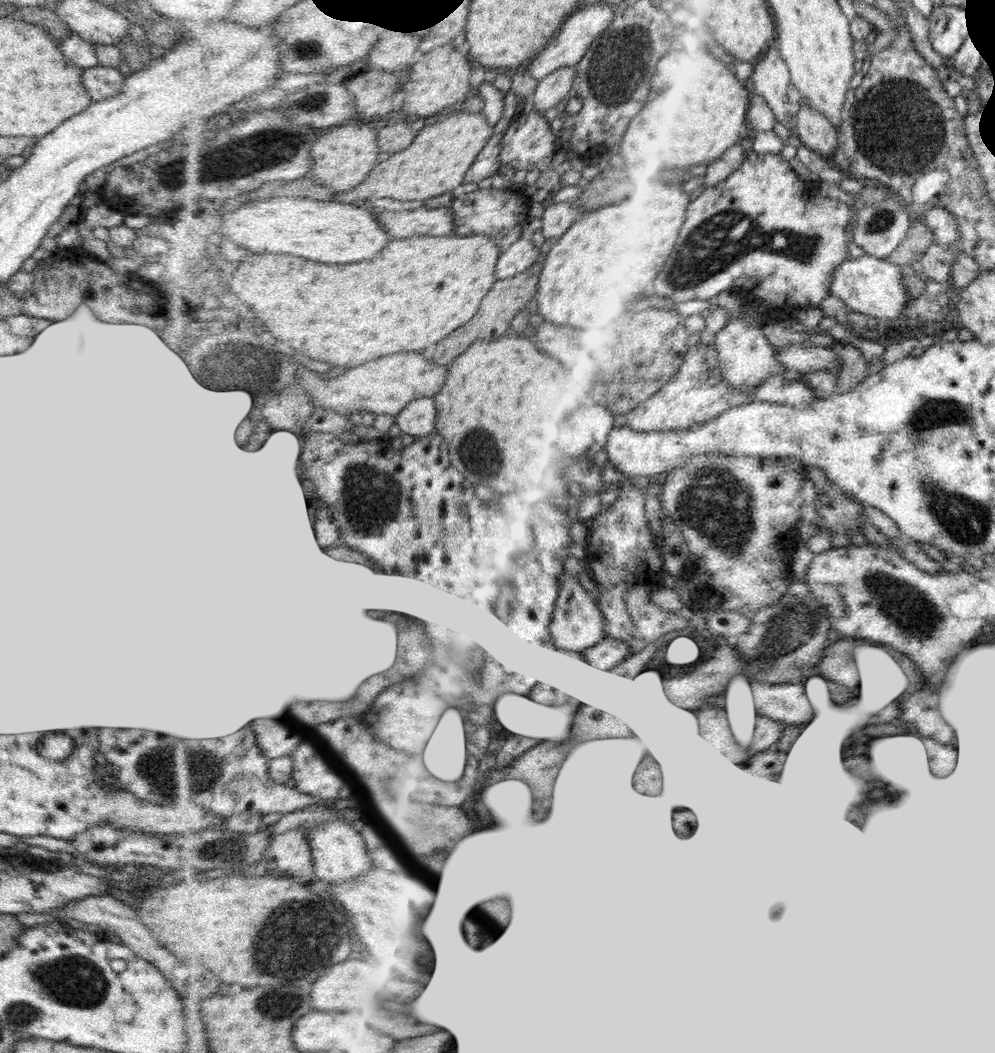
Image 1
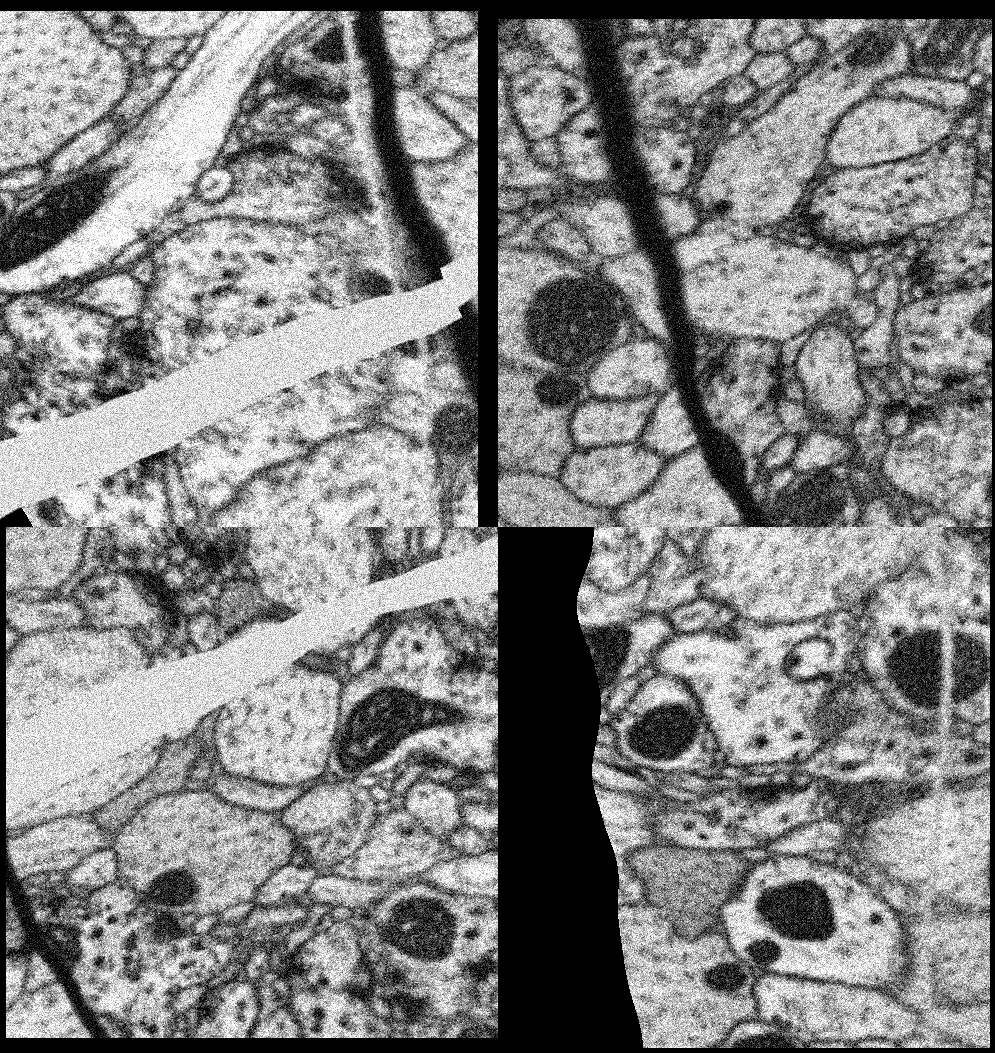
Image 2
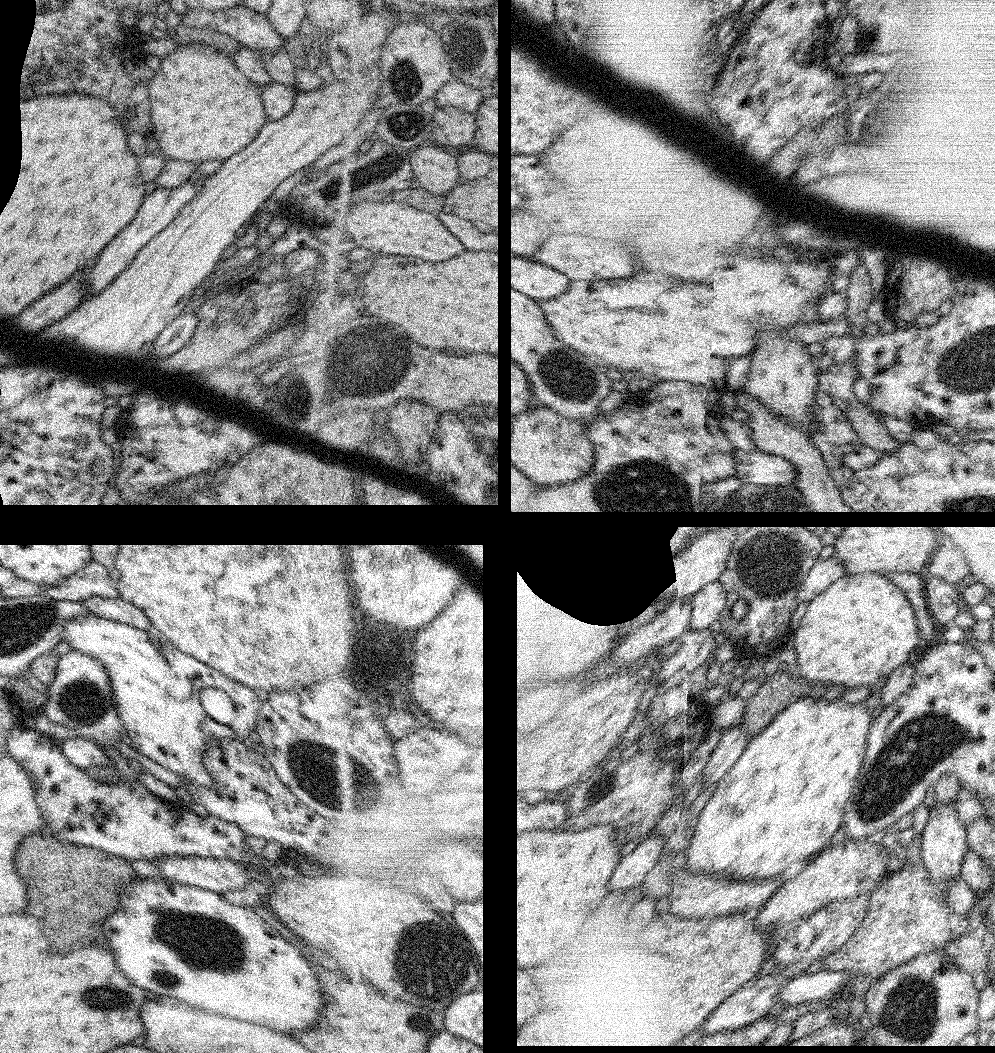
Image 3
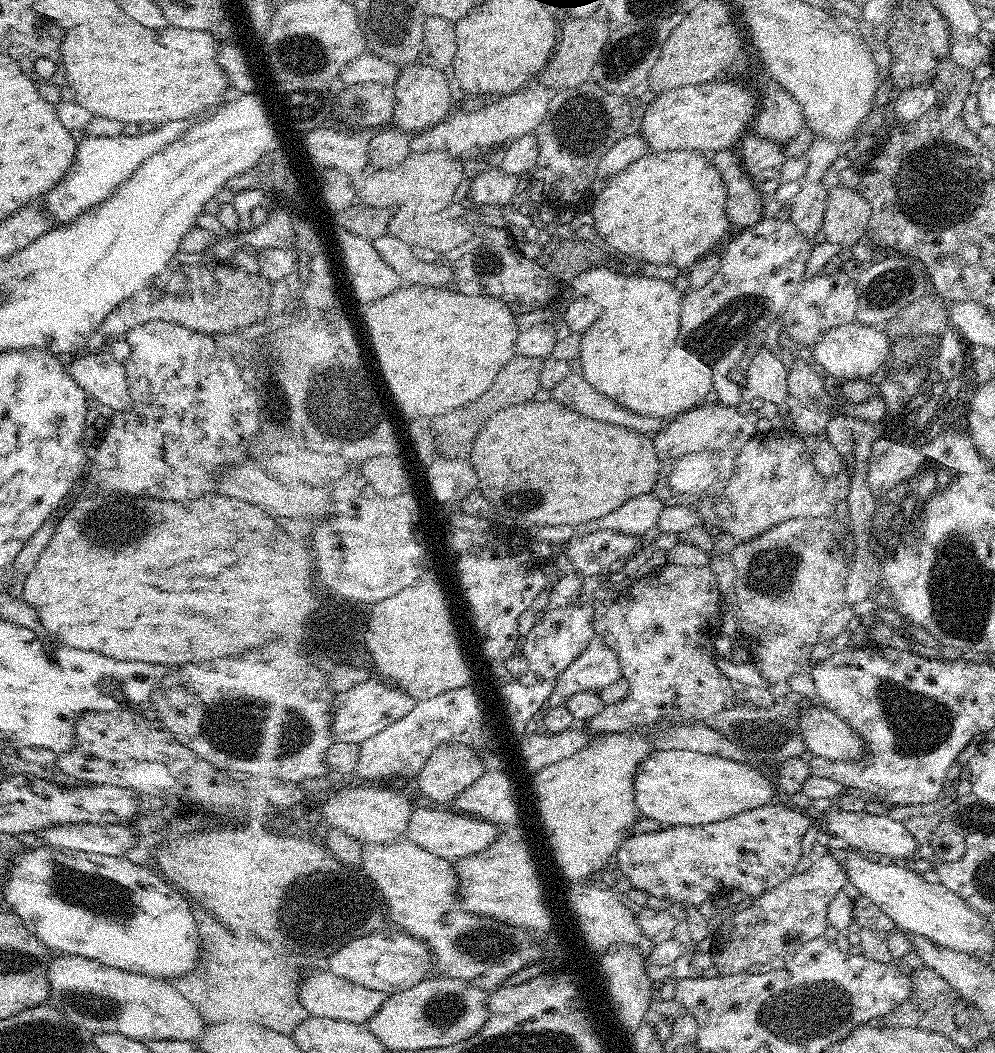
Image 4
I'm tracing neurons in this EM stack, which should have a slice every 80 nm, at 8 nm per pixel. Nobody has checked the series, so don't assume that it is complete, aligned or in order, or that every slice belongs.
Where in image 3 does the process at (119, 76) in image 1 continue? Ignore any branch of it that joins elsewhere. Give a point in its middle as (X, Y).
(278, 101)

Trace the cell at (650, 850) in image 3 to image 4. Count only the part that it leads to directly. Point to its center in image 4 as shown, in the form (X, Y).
(538, 342)

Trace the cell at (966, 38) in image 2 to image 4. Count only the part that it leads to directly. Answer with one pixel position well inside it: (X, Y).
(769, 734)

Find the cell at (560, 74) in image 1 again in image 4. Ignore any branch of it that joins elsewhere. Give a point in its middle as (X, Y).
(523, 154)

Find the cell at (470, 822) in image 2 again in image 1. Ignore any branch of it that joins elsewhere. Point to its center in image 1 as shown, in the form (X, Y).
(801, 357)

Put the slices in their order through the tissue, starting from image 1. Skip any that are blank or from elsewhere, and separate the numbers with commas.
1, 2, 3, 4

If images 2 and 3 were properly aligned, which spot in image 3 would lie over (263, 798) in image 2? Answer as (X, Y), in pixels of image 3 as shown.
(745, 893)

